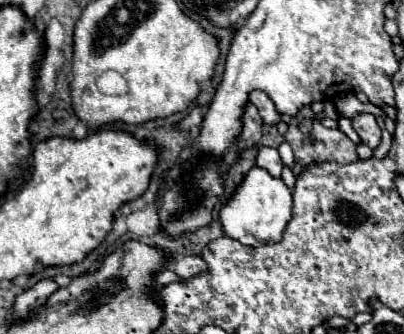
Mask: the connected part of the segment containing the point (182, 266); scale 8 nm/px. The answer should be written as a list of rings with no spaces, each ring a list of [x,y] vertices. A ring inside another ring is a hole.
[[[189,255],[189,257],[179,257],[173,265],[173,271],[183,277],[183,279],[193,279],[201,273],[207,271],[207,263],[199,255]]]

